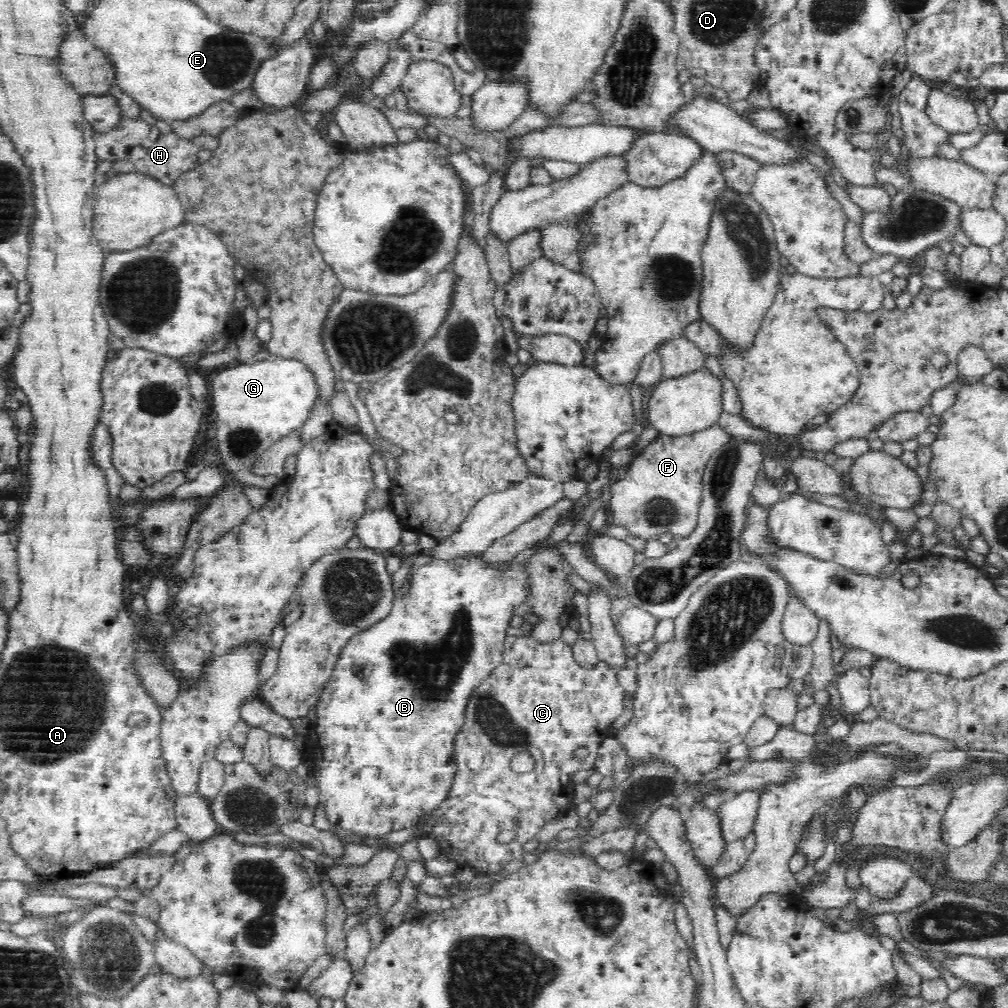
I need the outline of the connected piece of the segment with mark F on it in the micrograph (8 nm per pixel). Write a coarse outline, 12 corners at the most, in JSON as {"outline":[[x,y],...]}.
{"outline":[[716,423],[657,436],[610,483],[613,524],[690,536]]}

